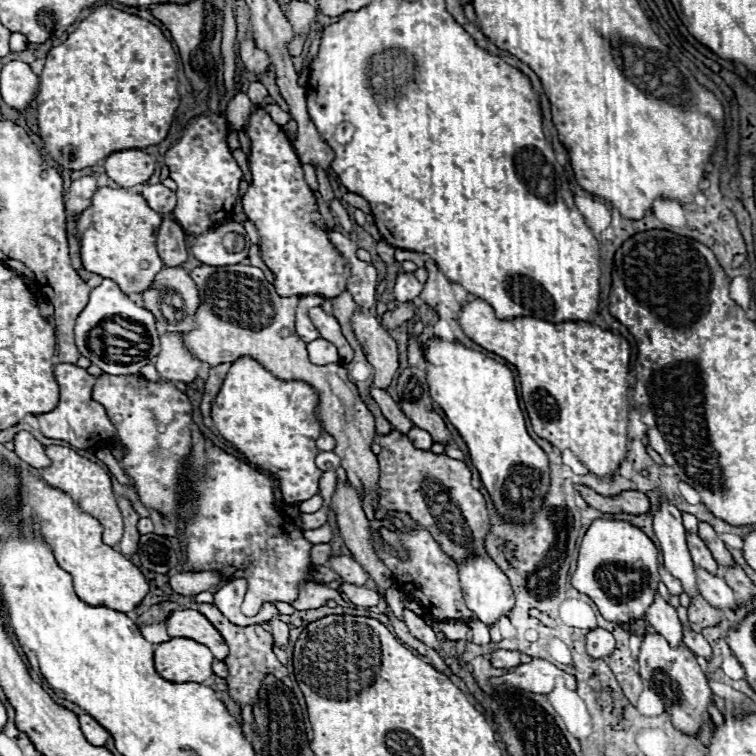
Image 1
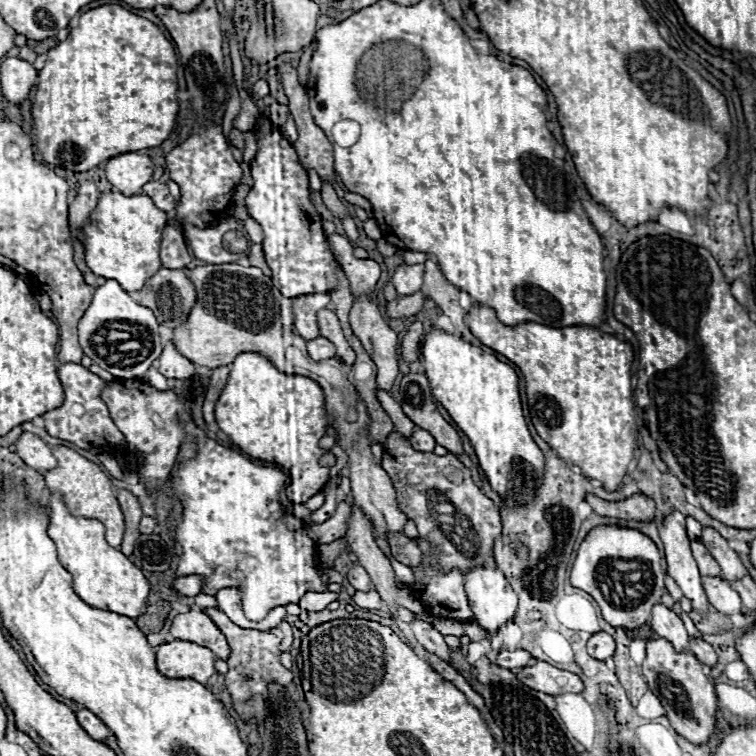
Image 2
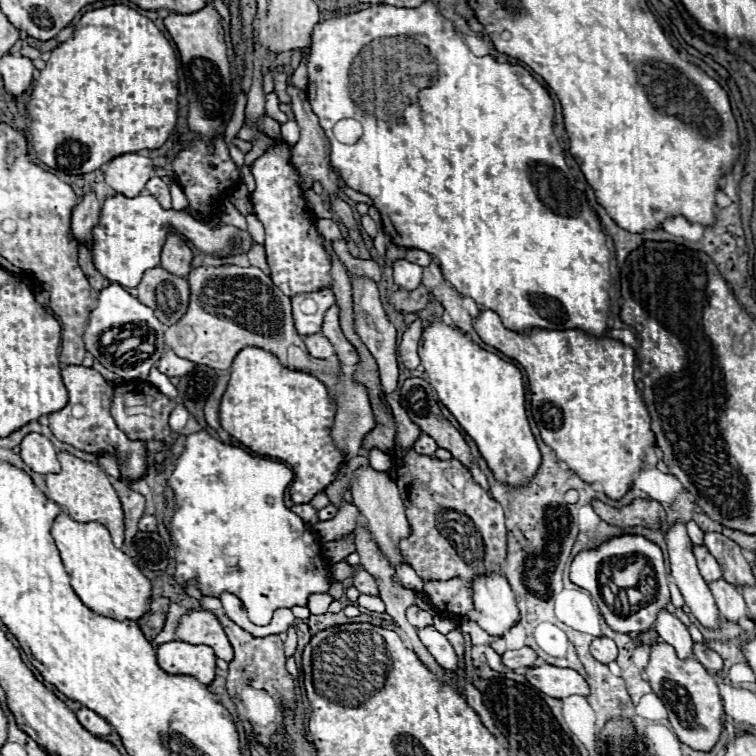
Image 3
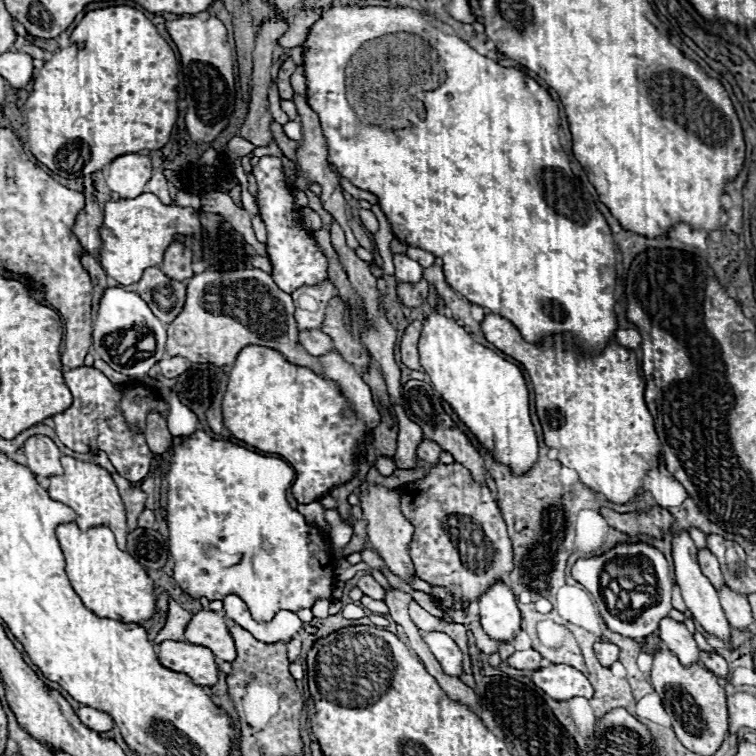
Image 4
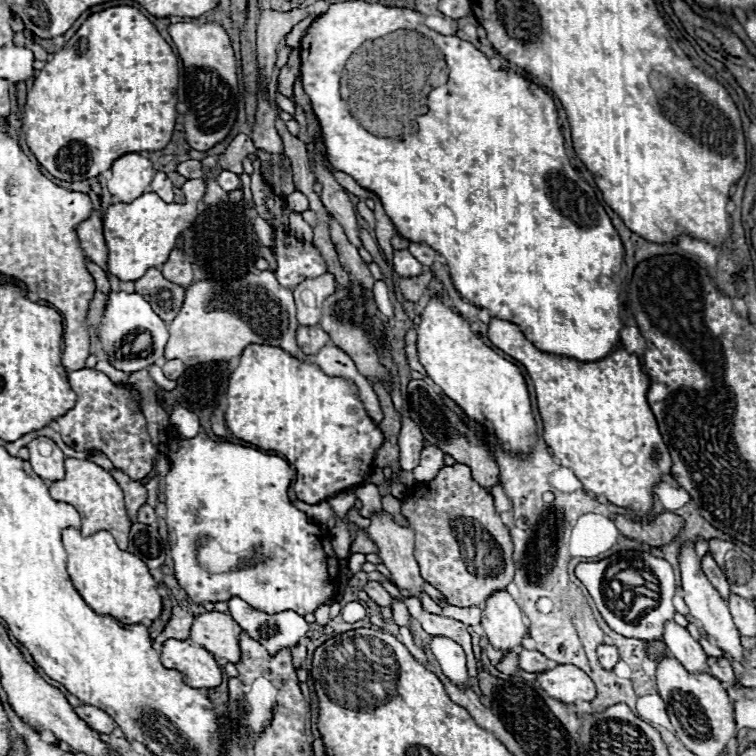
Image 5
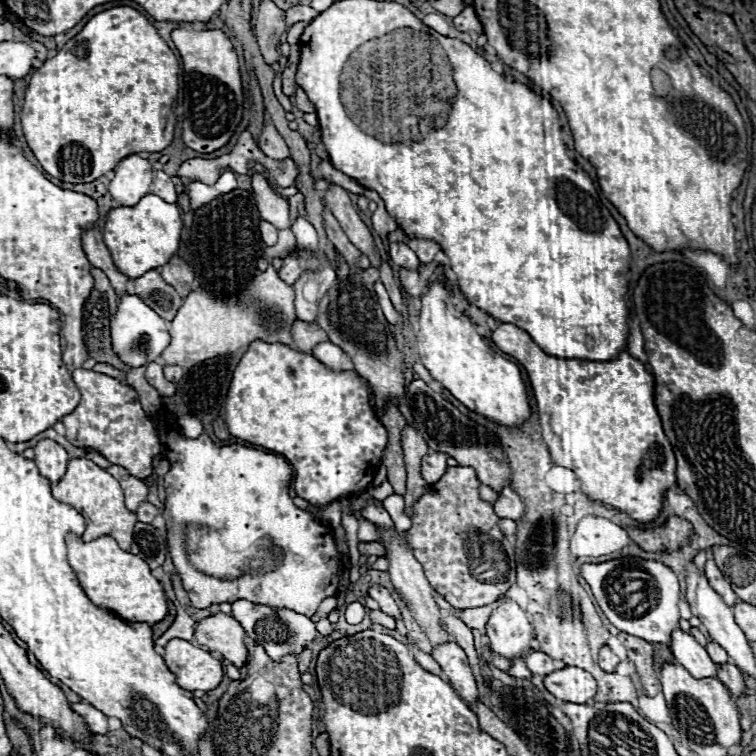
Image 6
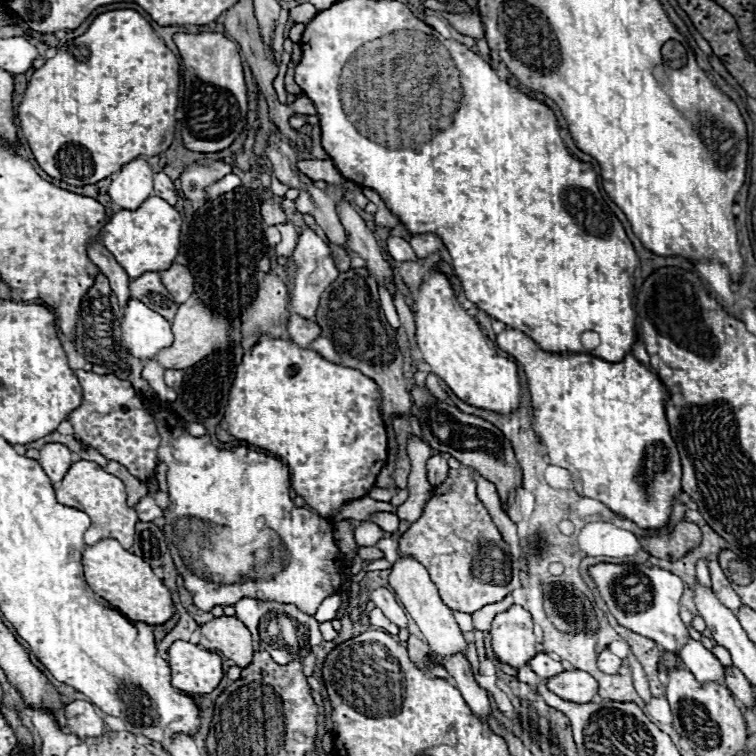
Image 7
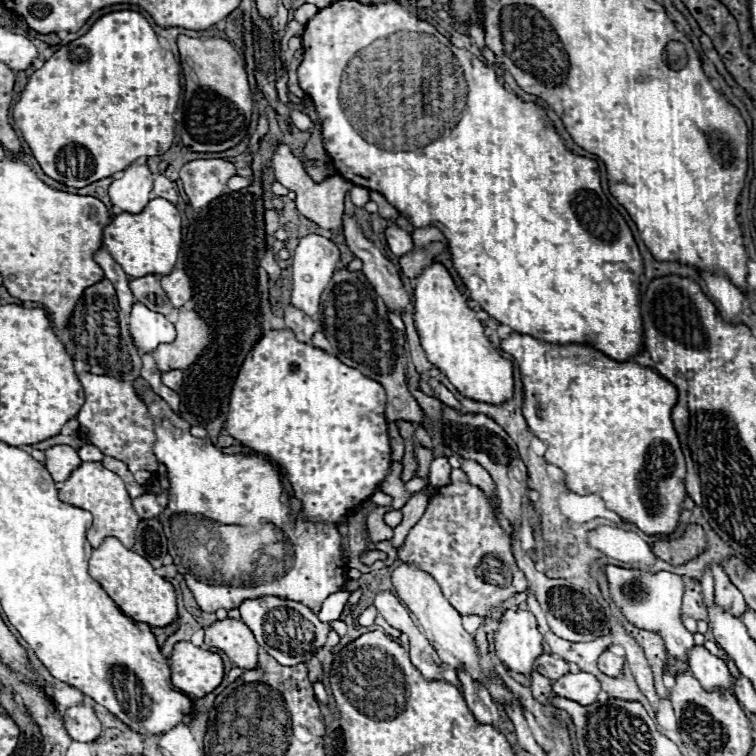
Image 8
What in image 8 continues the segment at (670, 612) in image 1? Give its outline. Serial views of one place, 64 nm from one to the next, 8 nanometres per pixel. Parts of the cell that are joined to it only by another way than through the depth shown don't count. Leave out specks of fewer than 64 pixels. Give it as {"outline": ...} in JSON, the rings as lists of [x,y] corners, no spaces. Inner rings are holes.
{"outline":[[[694,646],[688,652],[688,664],[690,664],[694,678],[708,692],[714,692],[714,690],[720,690],[720,688],[730,690],[730,684],[732,684],[734,678],[730,674],[726,662],[720,660],[718,656],[714,656],[714,654],[710,654],[704,646]]]}

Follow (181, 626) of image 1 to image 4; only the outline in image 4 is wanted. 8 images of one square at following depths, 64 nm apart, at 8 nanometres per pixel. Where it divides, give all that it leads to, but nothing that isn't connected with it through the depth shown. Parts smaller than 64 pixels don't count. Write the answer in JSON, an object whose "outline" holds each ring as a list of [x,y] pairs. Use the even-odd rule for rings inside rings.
{"outline":[[[202,610],[192,616],[184,632],[184,640],[210,648],[214,656],[224,662],[234,662],[236,648],[234,638],[226,628],[226,618],[212,610]]]}

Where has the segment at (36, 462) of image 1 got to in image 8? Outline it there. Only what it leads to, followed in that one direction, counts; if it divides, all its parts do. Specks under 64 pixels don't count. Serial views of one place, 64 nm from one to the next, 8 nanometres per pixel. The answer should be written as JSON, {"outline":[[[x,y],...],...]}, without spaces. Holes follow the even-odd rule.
{"outline":[[[54,446],[46,450],[46,468],[56,482],[66,482],[70,472],[82,464],[78,452],[70,446]]]}

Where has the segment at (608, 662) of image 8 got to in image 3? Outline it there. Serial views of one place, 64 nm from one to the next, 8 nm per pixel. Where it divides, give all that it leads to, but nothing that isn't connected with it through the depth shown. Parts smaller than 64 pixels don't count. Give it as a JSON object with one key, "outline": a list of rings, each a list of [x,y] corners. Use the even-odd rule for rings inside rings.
{"outline":[[[594,638],[590,644],[590,652],[602,664],[610,664],[618,656],[618,648],[610,638]]]}

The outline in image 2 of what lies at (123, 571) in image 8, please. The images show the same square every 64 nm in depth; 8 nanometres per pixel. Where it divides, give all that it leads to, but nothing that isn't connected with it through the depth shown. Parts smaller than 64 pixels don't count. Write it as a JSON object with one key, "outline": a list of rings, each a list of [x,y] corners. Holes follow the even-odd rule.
{"outline":[[[50,496],[50,526],[48,536],[58,548],[58,560],[72,574],[76,594],[92,608],[108,610],[120,616],[138,618],[146,612],[144,600],[148,598],[150,584],[144,578],[142,570],[136,568],[128,556],[112,548],[106,542],[106,528],[94,518],[74,518],[60,496]]]}

